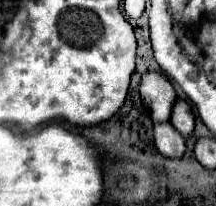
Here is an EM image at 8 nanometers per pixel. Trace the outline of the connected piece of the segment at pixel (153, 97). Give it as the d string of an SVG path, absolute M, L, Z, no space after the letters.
M159 71L145 73L139 83L139 93L141 93L143 105L147 107L153 123L169 121L171 107L177 99L177 93L163 73Z

